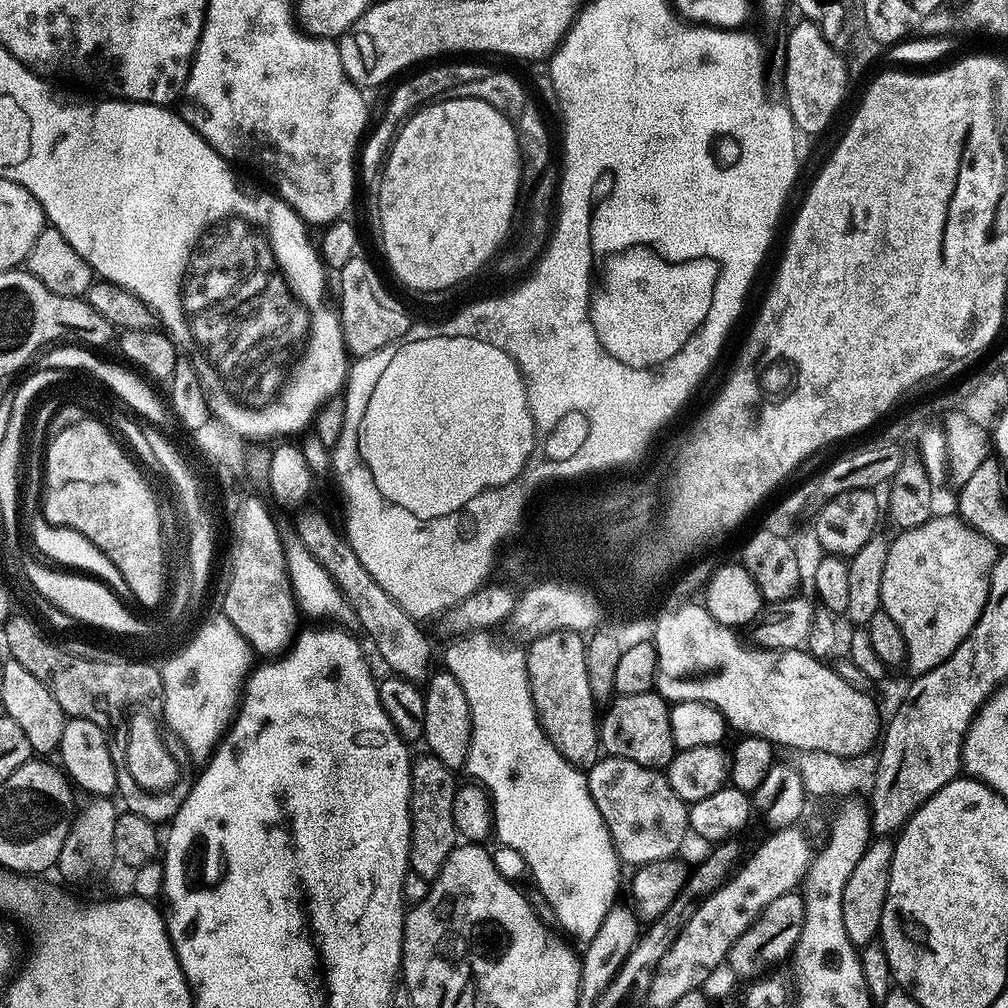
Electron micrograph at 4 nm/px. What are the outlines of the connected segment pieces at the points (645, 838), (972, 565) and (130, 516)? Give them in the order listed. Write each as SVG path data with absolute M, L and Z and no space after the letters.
M601 757L587 771L588 789L598 812L603 818L605 827L611 836L612 845L621 863L633 867L644 867L645 864L662 863L673 859L688 835L688 809L683 800L674 794L668 785L667 777L655 769L642 767L629 759Z
M933 515L932 519L926 521L921 528L909 528L896 534L900 536L891 537L886 554L886 570L882 570L882 598L880 603L886 614L897 623L898 630L901 631L902 638L905 640L907 667L912 667L913 673L916 674L928 672L934 666L941 664L946 658L950 658L950 654L954 654L956 647L970 634L970 630L978 622L978 618L984 609L985 597L988 595L988 573L992 571L992 562L998 555L997 549L993 547L991 541L973 531L963 520L955 515L952 516Z
M85 418L50 440L46 448L46 475L42 480L42 516L52 524L73 528L90 538L90 542L118 566L118 574L126 578L126 586L130 586L130 594L134 594L137 605L141 609L156 608L164 596L164 536L160 533L160 508L151 486L110 433L99 419Z

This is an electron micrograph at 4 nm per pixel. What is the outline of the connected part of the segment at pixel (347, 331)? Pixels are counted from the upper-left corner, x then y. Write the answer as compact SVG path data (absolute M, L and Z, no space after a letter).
M357 254L338 270L340 276L340 324L344 327L344 343L353 357L369 356L382 346L390 346L404 339L406 334L406 310L399 299L391 300L380 296L384 284L378 273L372 269L364 254Z

